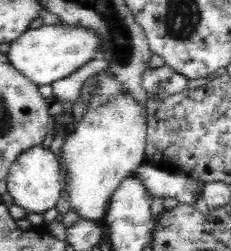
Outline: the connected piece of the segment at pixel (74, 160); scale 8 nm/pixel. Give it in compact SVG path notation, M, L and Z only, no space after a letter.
M120 93L119 96L104 101L97 108L85 111L81 122L75 125L73 132L69 132L66 135L61 146L61 155L58 156L60 181L62 180L62 175L66 176L63 194L67 196L70 208L79 215L78 220L101 224L117 186L135 168L139 168L145 162L144 155L147 138L147 116L145 110L142 110L142 105L130 93Z

